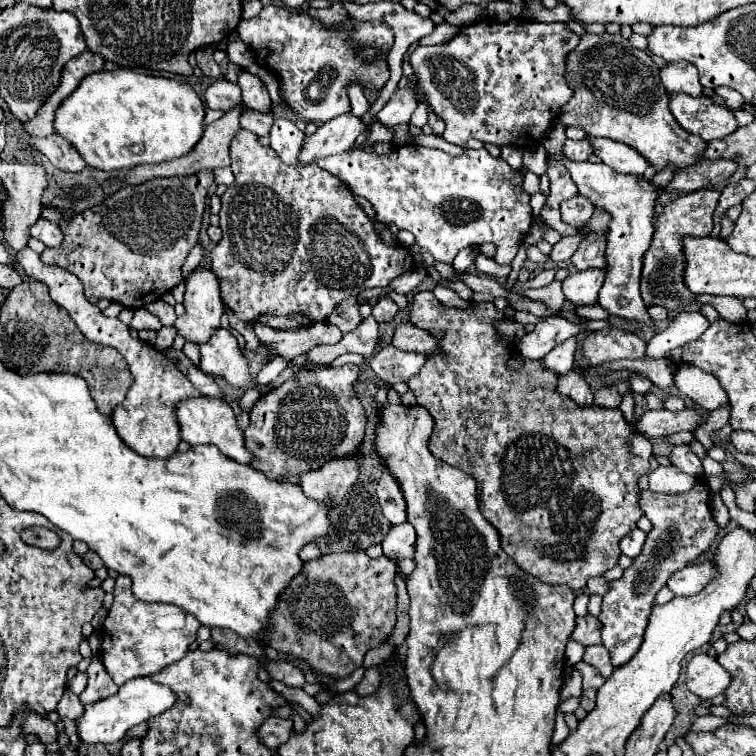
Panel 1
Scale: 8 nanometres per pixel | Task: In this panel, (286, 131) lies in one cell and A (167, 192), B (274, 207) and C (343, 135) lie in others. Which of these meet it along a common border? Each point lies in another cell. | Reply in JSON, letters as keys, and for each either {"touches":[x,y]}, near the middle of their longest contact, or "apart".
{"A":"apart","B":{"touches":[281,159]},"C":{"touches":[299,150]}}

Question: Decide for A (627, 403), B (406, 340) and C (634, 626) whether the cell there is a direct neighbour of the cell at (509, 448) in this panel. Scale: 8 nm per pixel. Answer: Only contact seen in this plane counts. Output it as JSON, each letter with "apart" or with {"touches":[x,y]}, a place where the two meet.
{"A":{"touches":[624,417]},"B":{"touches":[420,327]},"C":{"touches":[639,503]}}

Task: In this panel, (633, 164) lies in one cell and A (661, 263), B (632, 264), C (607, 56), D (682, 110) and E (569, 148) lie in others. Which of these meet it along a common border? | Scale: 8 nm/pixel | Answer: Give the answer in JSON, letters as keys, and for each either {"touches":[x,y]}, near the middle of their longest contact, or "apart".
{"A":"apart","B":{"touches":[619,171]},"C":{"touches":[622,143]},"D":"apart","E":{"touches":[590,145]}}

